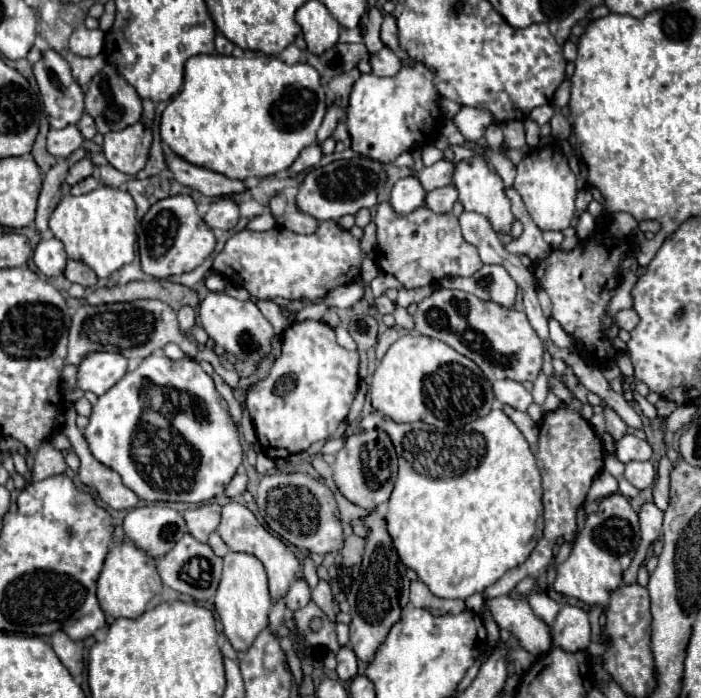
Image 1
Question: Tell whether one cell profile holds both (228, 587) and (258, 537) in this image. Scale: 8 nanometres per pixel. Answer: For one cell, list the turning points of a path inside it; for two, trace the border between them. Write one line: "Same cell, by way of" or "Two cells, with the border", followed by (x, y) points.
Two cells, with the border (230, 551), (252, 554), (261, 561), (267, 573), (272, 605)

